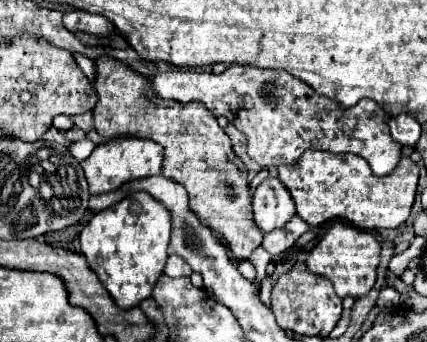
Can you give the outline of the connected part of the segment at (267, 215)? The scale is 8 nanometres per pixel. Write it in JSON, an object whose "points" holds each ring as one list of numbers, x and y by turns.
{"points":[[268,176,254,192,254,220,262,232,270,232,274,228,284,226,292,214,294,204,288,190,280,184,278,176]]}

